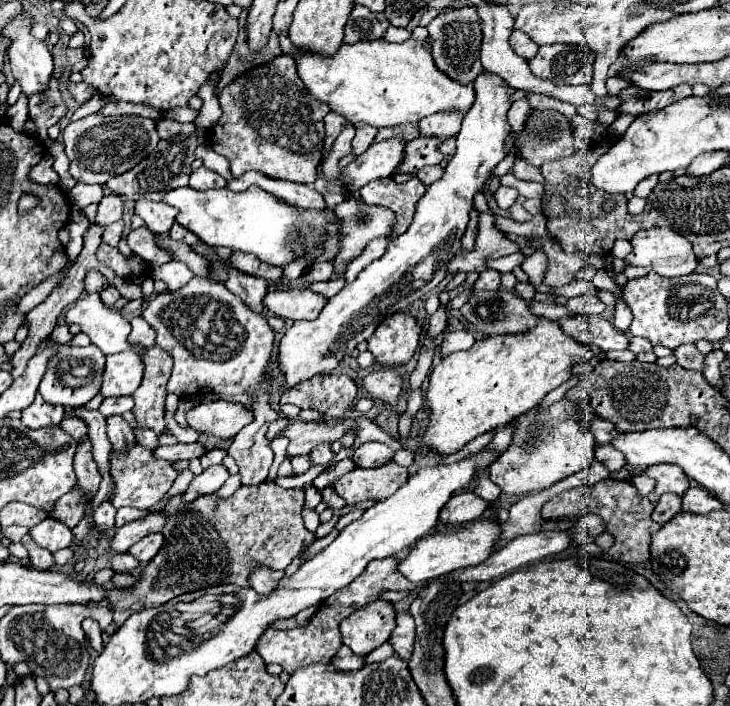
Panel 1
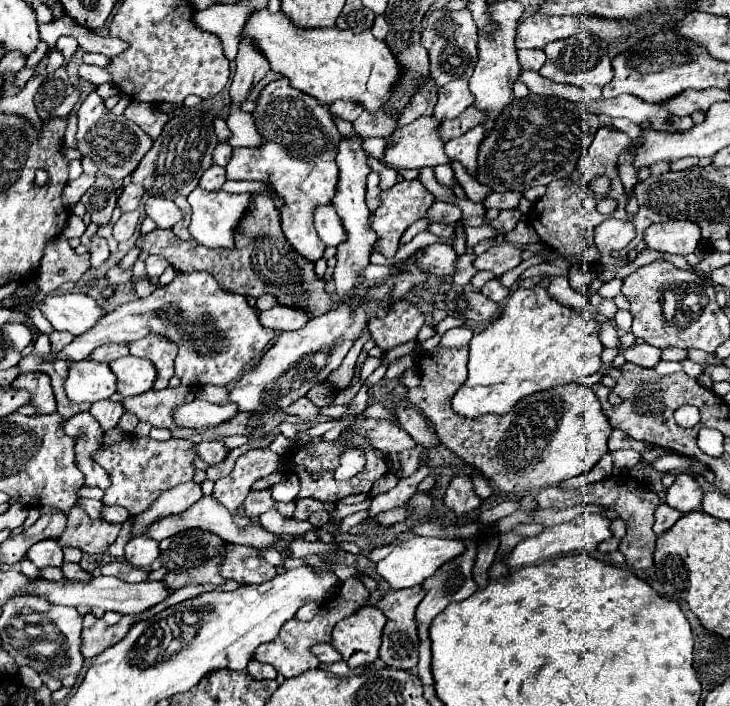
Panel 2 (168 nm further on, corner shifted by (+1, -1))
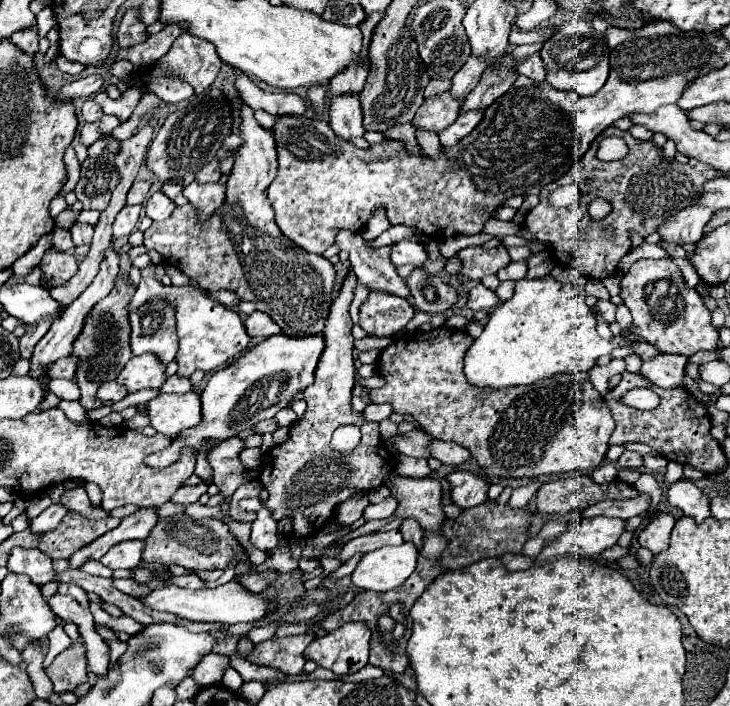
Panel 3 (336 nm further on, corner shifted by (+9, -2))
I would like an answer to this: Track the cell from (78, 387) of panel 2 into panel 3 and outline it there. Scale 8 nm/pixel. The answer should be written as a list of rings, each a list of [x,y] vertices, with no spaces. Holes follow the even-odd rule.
[[[108,381],[108,383],[104,383],[100,389],[98,389],[98,399],[100,401],[122,401],[124,397],[128,395],[128,389],[126,387],[122,387],[120,383],[116,383],[116,381]]]

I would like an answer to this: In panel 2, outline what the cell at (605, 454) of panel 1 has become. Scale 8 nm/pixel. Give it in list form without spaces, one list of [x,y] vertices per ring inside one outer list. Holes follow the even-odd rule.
[[[616,450],[616,452],[610,452],[612,460],[614,460],[614,466],[618,468],[634,468],[636,464],[640,464],[640,454],[634,452],[634,450]]]

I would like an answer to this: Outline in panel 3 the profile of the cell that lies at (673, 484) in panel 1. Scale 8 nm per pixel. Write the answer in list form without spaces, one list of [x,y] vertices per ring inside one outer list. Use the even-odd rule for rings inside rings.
[[[680,479],[676,481],[670,489],[668,489],[668,501],[682,509],[684,515],[690,515],[694,517],[696,523],[702,523],[704,519],[710,517],[710,499],[702,493],[702,489],[698,489],[692,481],[686,481],[686,479]]]

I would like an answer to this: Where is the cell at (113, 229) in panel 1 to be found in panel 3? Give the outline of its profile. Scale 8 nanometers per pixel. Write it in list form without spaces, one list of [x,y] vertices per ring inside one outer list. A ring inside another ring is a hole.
[[[126,205],[118,213],[118,217],[114,221],[114,237],[126,237],[134,231],[138,217],[140,217],[140,209],[142,209],[140,205]]]

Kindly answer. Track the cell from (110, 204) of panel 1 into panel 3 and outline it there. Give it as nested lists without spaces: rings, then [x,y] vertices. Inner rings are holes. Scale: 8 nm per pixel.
[[[140,179],[140,181],[134,181],[134,185],[132,185],[132,189],[130,189],[130,193],[128,193],[128,205],[138,205],[138,203],[144,203],[144,199],[146,199],[146,195],[148,195],[148,191],[150,191],[150,181],[146,181],[146,179]]]

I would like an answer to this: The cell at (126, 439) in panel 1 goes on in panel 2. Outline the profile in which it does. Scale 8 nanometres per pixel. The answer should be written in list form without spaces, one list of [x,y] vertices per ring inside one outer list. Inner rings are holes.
[[[100,400],[100,402],[94,402],[92,404],[92,416],[98,420],[98,424],[102,426],[102,430],[110,430],[118,424],[118,418],[122,416],[124,408],[118,404],[118,402],[112,402],[112,400]]]

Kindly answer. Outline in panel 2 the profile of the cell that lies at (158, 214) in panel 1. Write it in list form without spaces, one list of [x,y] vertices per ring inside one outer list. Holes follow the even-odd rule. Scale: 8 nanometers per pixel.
[[[148,198],[144,204],[144,212],[156,222],[158,228],[172,228],[182,218],[182,210],[172,200],[162,198]]]

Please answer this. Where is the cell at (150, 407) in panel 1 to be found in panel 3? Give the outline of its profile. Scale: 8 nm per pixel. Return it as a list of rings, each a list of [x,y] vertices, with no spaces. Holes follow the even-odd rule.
[[[150,299],[144,307],[130,313],[132,351],[134,355],[154,353],[168,365],[178,351],[176,311],[166,299]]]

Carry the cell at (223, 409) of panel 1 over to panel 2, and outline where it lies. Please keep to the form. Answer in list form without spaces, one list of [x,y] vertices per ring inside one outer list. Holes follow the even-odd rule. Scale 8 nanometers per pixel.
[[[192,400],[174,410],[174,422],[176,426],[182,428],[206,428],[206,426],[214,428],[224,422],[230,422],[234,416],[238,416],[238,410],[230,402],[212,404],[204,400]]]

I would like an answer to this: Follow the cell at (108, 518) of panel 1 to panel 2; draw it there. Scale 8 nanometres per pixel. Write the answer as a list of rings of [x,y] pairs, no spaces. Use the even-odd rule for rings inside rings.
[[[78,498],[78,502],[76,504],[80,504],[84,510],[86,510],[86,514],[90,516],[90,518],[100,518],[102,516],[102,502],[100,500],[88,500],[88,498]]]

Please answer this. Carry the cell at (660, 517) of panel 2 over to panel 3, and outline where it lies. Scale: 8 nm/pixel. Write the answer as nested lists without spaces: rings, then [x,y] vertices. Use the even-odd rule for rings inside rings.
[[[658,513],[640,533],[638,533],[638,543],[646,549],[650,549],[654,555],[664,551],[668,547],[670,531],[674,527],[674,517],[668,513]]]

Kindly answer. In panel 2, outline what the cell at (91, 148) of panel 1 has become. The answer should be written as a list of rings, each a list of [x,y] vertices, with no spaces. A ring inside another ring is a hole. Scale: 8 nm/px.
[[[92,90],[82,106],[78,108],[78,132],[76,132],[76,148],[82,156],[88,156],[98,166],[100,174],[122,180],[130,176],[144,154],[152,148],[152,138],[134,122],[130,122],[126,116],[116,116],[110,110],[106,110],[102,98]]]

